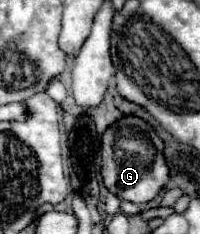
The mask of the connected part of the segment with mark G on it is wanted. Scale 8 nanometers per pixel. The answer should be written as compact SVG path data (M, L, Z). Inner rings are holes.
M127 116L113 124L101 140L103 148L103 184L121 200L135 204L151 202L169 180L169 168L163 158L163 140L137 116Z

